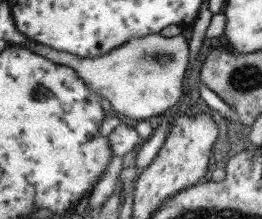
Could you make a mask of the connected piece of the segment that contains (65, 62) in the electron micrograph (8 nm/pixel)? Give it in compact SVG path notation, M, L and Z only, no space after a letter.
M159 33L147 34L143 37L131 37L108 53L95 57L78 57L34 41L20 46L27 47L29 51L48 58L53 63L72 68L91 91L109 102L110 108L115 112L123 114L126 120L132 118L140 121L168 113L179 100L181 84L186 74L188 41L187 33L171 37L163 37Z

